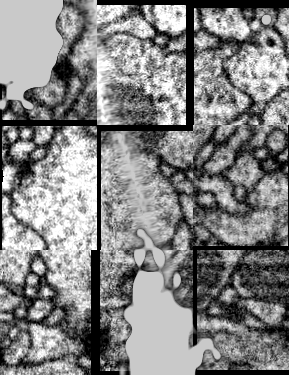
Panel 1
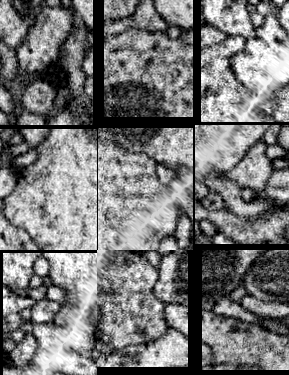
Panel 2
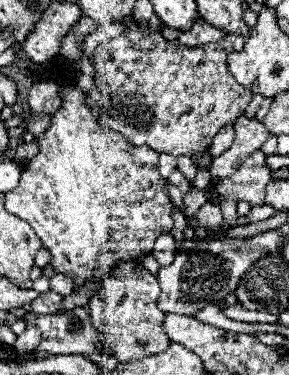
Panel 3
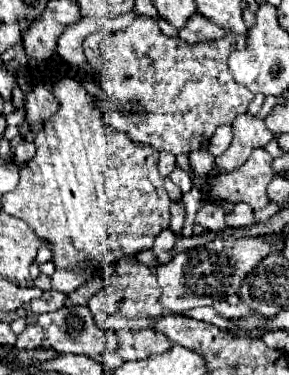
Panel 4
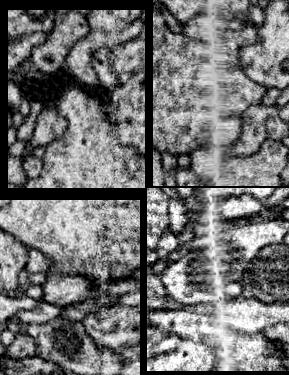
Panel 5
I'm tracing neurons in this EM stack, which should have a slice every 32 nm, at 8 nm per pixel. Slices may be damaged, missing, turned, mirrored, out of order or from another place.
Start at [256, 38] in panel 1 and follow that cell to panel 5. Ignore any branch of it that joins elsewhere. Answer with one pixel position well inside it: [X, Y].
[283, 52]

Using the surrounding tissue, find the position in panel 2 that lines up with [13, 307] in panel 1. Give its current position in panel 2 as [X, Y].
[17, 310]

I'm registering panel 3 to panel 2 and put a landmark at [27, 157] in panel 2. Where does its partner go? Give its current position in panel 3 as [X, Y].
[30, 149]

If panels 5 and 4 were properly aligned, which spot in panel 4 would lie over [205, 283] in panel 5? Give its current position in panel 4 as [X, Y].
[200, 283]

